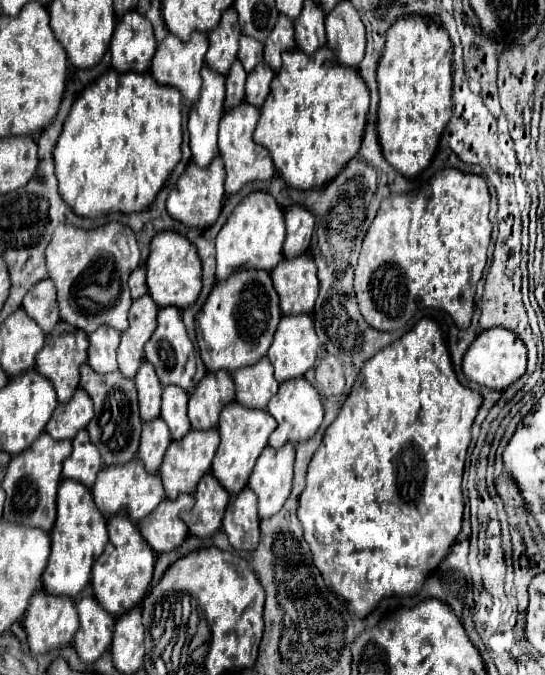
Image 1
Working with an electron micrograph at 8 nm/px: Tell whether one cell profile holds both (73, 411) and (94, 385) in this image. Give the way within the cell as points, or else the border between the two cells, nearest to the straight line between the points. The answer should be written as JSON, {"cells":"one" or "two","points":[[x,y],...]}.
{"cells":"two","points":[[80,388],[83,388],[89,394],[94,405],[94,415],[86,429]]}

